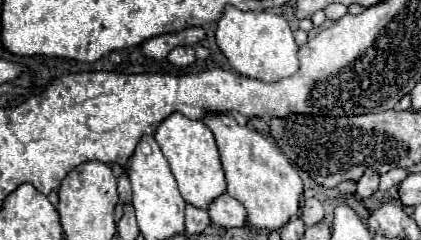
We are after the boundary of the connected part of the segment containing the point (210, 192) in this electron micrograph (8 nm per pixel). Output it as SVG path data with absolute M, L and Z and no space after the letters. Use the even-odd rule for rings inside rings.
M175 112L161 122L161 126L155 132L155 140L171 166L183 200L191 206L207 210L209 204L225 192L225 176L213 132L207 128L205 122L189 120L183 114Z

